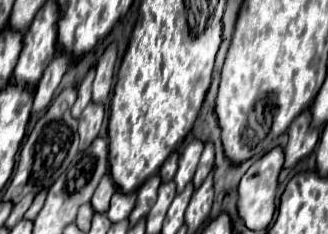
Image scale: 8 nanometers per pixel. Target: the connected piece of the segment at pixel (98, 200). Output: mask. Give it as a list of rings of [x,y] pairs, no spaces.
[[[106,174],[106,176],[102,178],[102,182],[100,182],[100,186],[96,188],[94,196],[92,196],[92,208],[94,208],[96,212],[100,212],[100,214],[108,212],[110,198],[114,196],[114,192],[116,192],[116,184],[112,182],[110,174]]]

